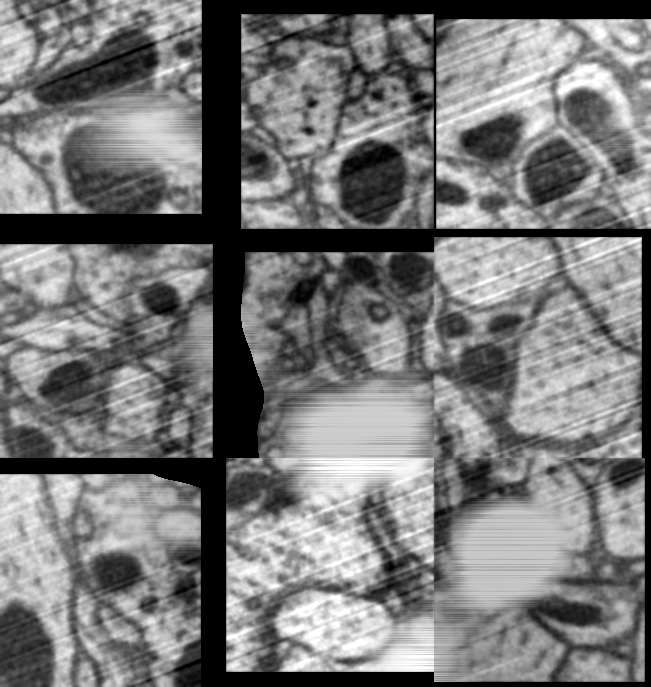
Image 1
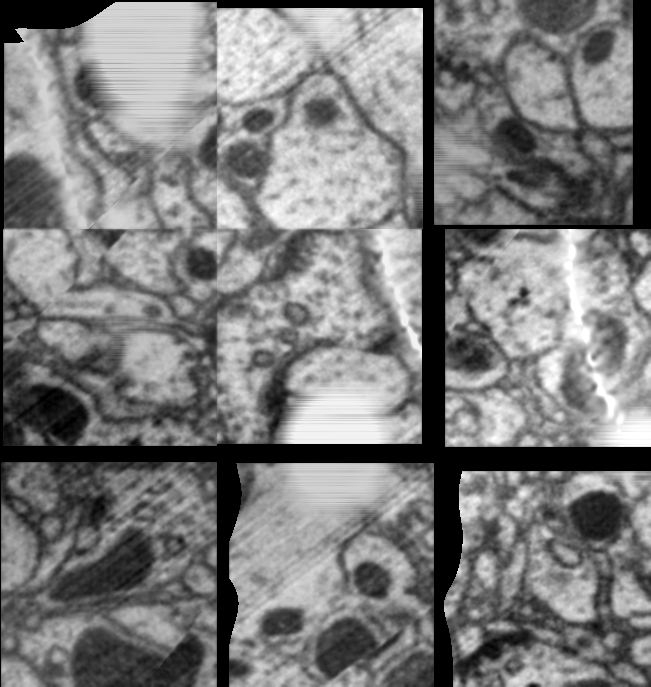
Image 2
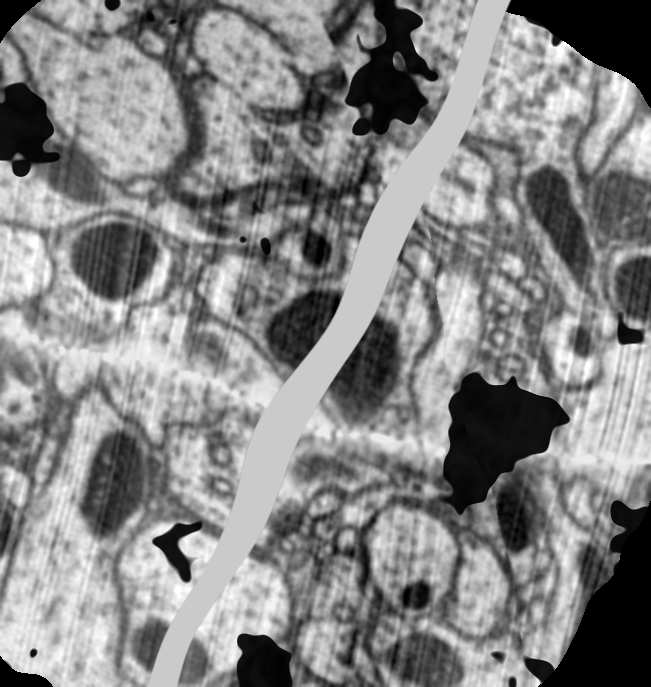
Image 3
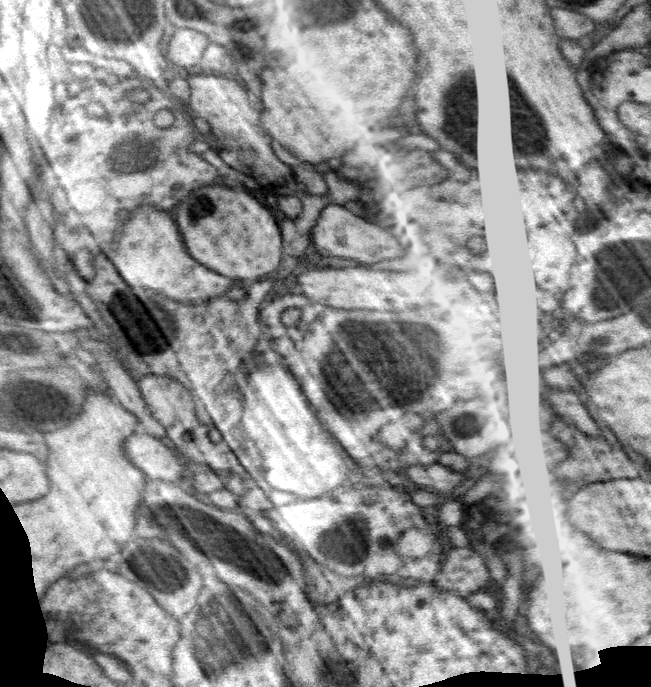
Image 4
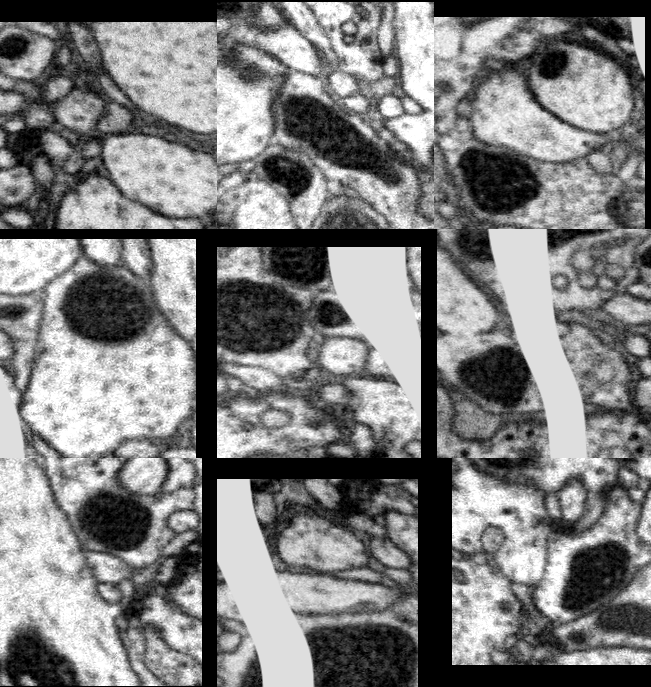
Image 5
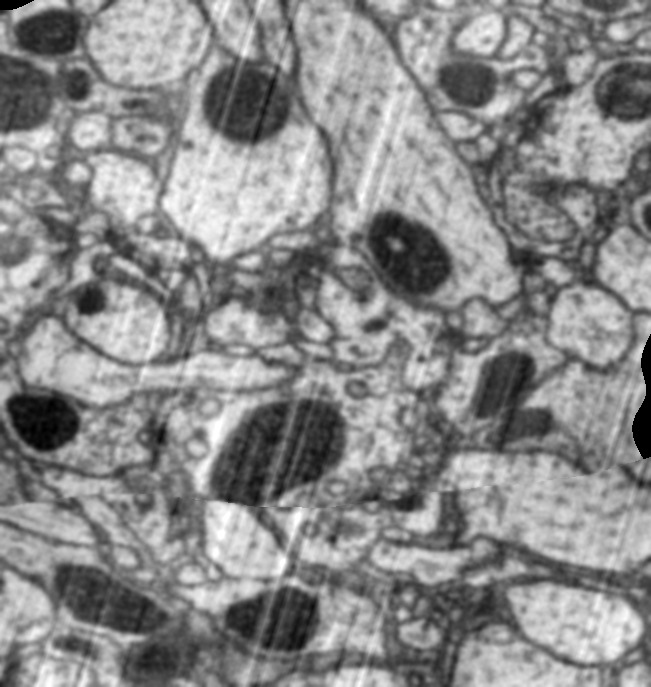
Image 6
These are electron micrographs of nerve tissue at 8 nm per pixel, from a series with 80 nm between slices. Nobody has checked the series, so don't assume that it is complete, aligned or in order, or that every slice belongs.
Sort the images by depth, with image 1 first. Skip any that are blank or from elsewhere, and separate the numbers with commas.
1, 2, 3, 4, 5, 6

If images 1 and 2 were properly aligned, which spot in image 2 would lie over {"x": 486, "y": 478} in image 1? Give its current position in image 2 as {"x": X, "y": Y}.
{"x": 462, "y": 54}

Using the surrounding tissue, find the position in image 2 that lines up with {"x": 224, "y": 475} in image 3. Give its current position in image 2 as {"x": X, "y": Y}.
{"x": 150, "y": 519}

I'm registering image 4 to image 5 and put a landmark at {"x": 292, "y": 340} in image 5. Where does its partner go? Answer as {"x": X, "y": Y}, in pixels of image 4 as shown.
{"x": 146, "y": 33}

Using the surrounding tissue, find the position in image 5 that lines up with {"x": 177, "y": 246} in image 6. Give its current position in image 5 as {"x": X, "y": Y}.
{"x": 30, "y": 453}

